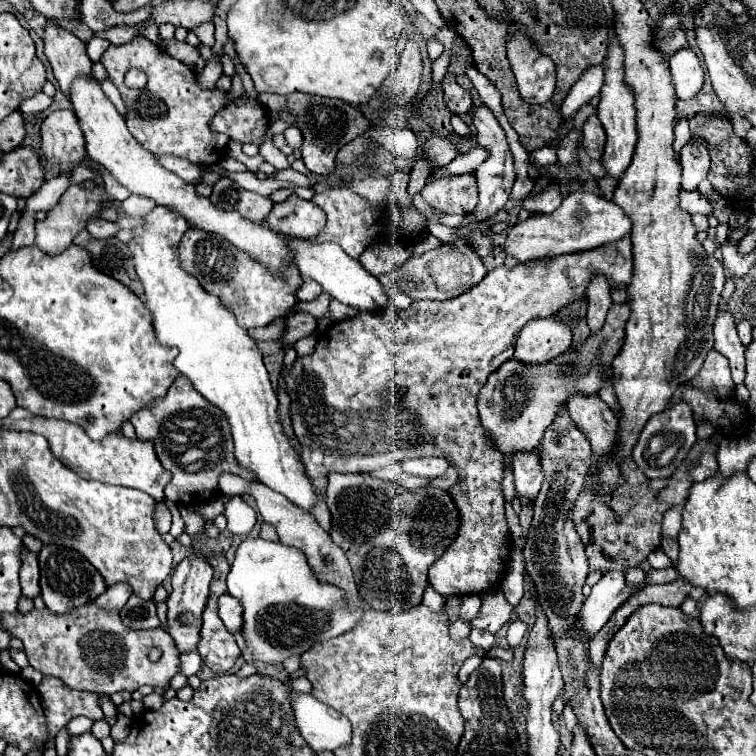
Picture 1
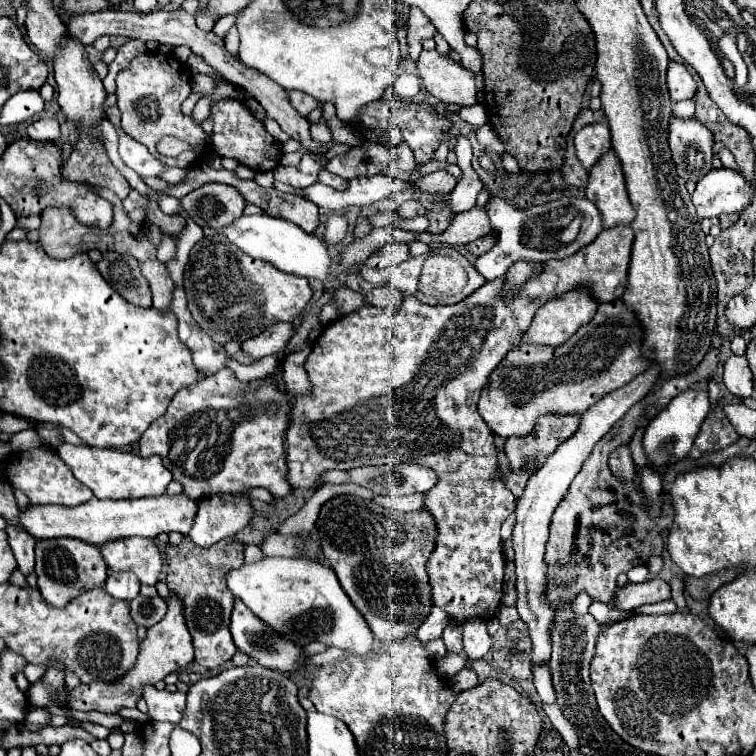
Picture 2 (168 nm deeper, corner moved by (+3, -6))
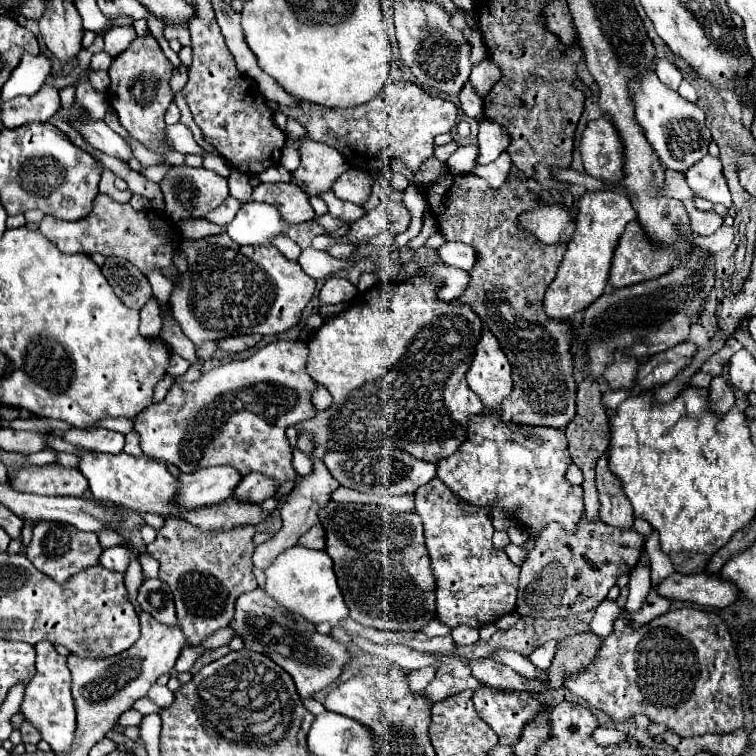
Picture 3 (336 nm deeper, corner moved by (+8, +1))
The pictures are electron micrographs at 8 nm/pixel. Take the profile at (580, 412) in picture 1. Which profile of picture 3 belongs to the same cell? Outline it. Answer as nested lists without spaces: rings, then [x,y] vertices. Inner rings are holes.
[[[607,452],[599,458],[595,472],[597,472],[595,484],[599,490],[599,502],[601,502],[601,508],[599,508],[601,520],[621,528],[633,526],[631,504],[627,502],[627,496],[619,486],[619,478],[615,478],[615,474],[611,474],[607,466]]]

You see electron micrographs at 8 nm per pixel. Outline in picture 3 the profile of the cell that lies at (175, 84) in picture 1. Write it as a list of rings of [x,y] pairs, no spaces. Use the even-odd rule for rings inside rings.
[[[149,34],[145,38],[135,38],[131,46],[113,58],[109,76],[111,84],[107,88],[107,100],[115,108],[121,126],[137,138],[141,144],[145,144],[155,154],[169,154],[173,148],[165,140],[165,112],[167,106],[173,102],[171,92],[171,74],[173,66],[163,54],[159,42]]]

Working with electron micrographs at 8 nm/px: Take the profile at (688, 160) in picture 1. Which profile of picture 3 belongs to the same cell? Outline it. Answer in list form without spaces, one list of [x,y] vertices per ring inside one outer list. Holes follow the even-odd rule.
[[[649,72],[641,78],[633,78],[629,82],[629,92],[633,94],[637,122],[645,130],[645,136],[651,142],[655,154],[669,170],[687,172],[697,160],[707,154],[711,132],[705,126],[705,112],[699,106],[681,98],[675,90],[663,86],[655,72]]]

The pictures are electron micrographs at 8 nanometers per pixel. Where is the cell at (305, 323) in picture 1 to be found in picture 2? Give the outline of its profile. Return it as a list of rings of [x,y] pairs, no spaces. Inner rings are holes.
[[[278,323],[272,325],[268,329],[264,329],[258,337],[252,337],[248,341],[242,343],[242,351],[254,359],[260,359],[264,355],[272,355],[272,353],[284,353],[286,351],[286,343],[294,333],[294,325],[292,323]]]

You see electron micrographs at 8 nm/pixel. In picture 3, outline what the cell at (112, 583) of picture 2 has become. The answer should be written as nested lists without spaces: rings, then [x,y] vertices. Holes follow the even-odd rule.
[[[123,546],[107,548],[107,550],[103,550],[99,562],[101,562],[103,568],[107,568],[107,570],[111,570],[111,572],[125,574],[125,570],[127,570],[127,566],[129,566],[129,550],[123,548]]]

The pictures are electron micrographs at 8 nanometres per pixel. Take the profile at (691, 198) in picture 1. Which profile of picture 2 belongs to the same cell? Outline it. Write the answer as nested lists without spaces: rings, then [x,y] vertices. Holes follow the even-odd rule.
[[[712,169],[698,181],[692,193],[700,219],[712,219],[722,213],[740,213],[748,207],[752,187],[734,169]]]

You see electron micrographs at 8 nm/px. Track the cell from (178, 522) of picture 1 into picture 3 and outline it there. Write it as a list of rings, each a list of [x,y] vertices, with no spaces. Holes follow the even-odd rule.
[[[247,474],[233,490],[233,498],[247,504],[261,504],[263,500],[271,498],[275,494],[275,482],[271,478],[265,478],[263,474]]]

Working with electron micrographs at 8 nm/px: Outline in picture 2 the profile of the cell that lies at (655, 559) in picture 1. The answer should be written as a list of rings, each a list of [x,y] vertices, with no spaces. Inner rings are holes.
[[[638,565],[636,569],[628,571],[628,581],[630,583],[644,583],[648,577],[650,577],[650,573],[648,573],[646,565]]]

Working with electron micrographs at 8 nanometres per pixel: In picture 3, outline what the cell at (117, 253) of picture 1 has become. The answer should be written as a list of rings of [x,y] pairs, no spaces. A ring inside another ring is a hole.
[[[107,256],[101,270],[125,306],[143,308],[143,304],[151,298],[151,284],[131,262],[119,256]]]

